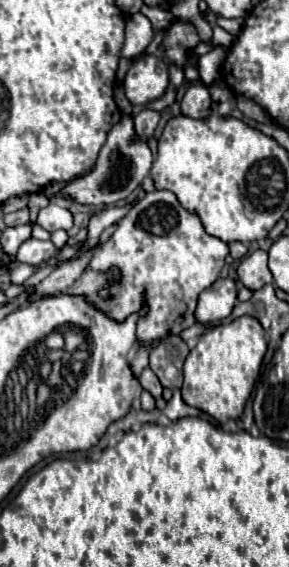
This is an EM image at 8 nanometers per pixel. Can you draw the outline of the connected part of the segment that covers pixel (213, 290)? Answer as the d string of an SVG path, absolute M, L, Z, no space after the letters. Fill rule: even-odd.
M216 279L198 299L196 319L200 323L226 319L238 299L238 289L232 279Z

